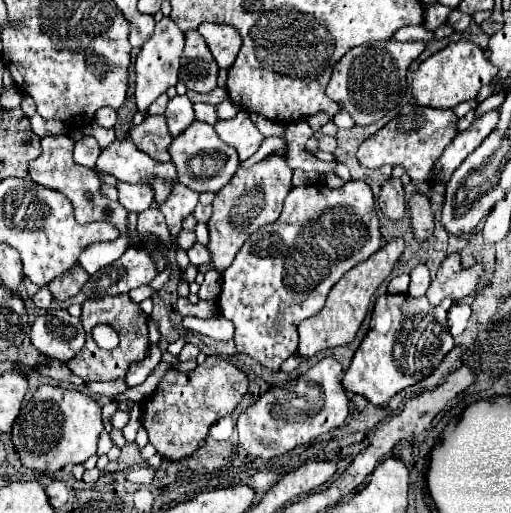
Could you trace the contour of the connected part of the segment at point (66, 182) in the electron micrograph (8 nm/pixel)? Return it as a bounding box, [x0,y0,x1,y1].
[28,136,142,246]

